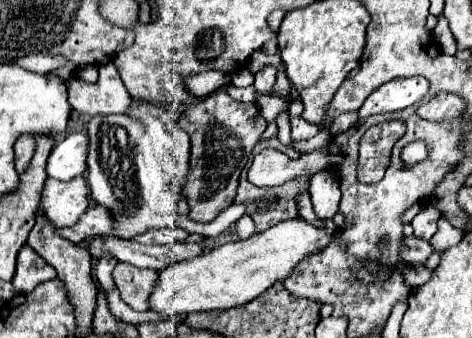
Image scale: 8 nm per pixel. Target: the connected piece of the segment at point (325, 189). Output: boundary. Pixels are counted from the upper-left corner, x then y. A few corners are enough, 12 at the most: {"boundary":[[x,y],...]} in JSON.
{"boundary":[[333,172],[315,174],[309,184],[313,210],[331,220],[341,190]]}

